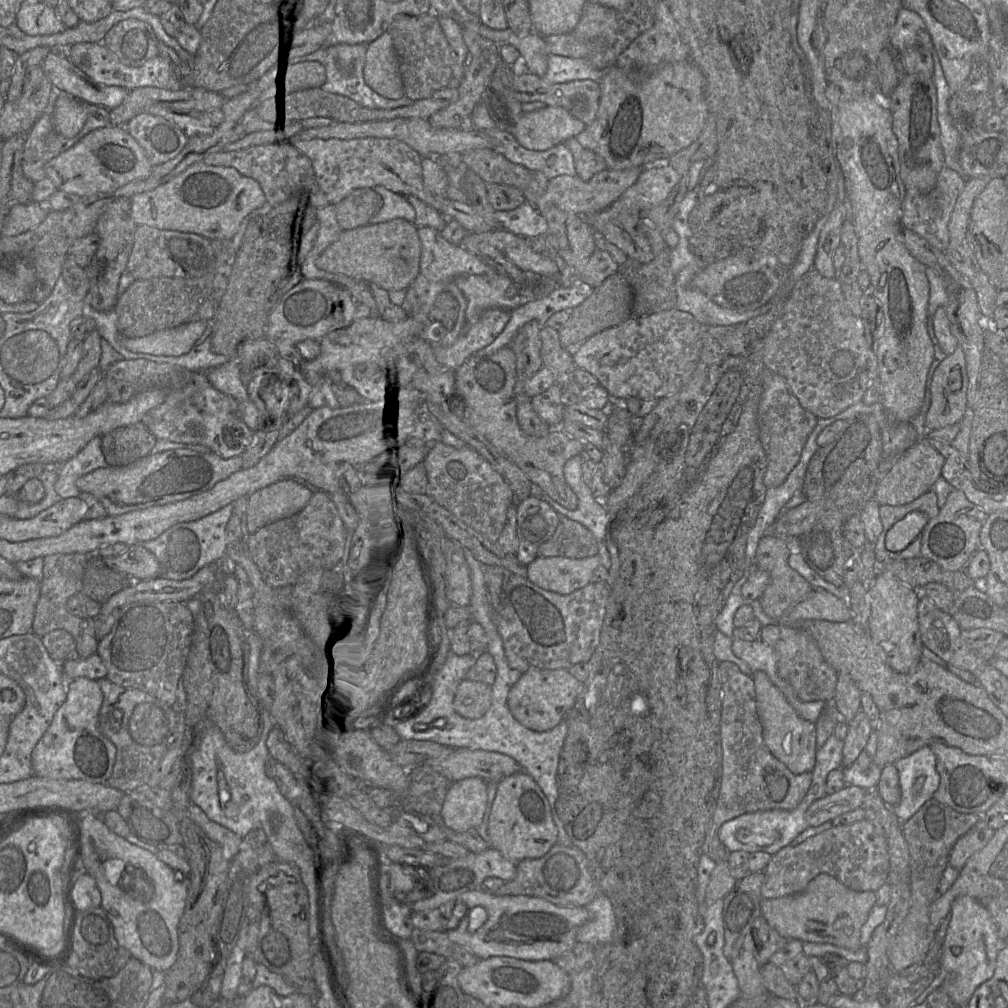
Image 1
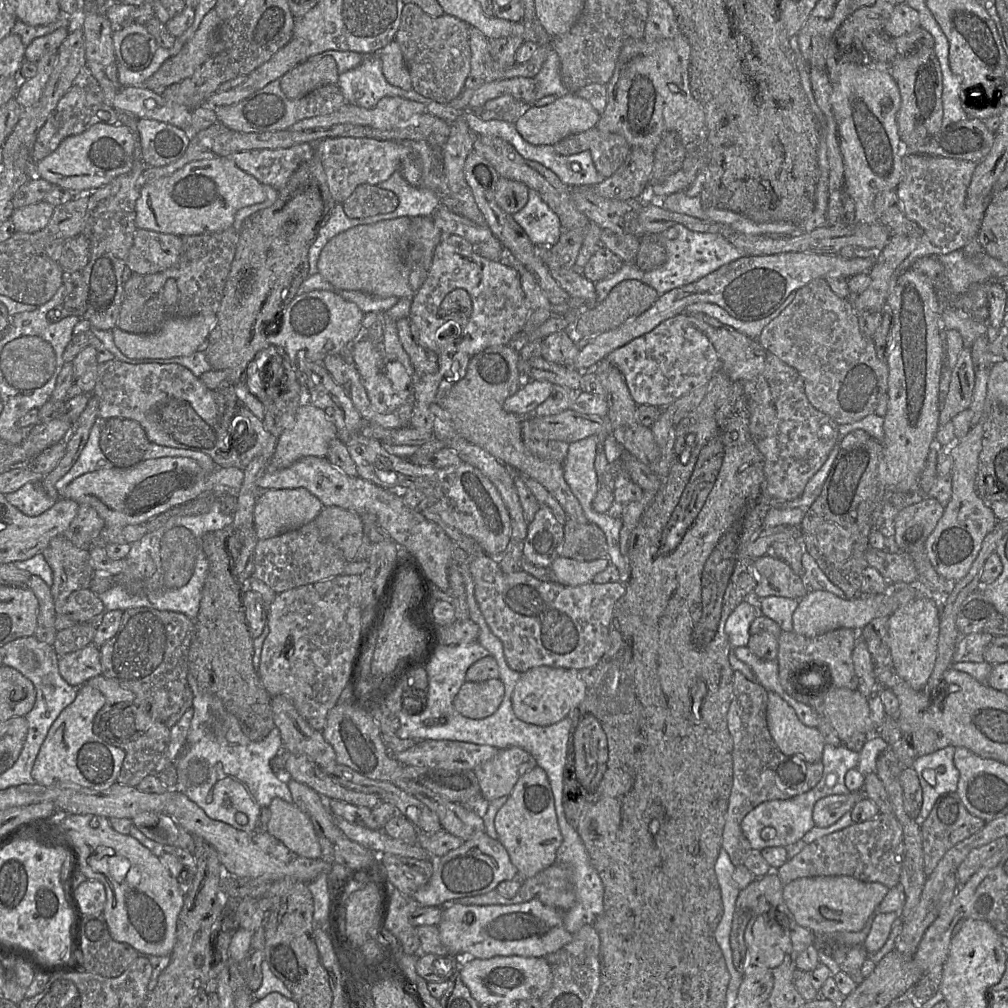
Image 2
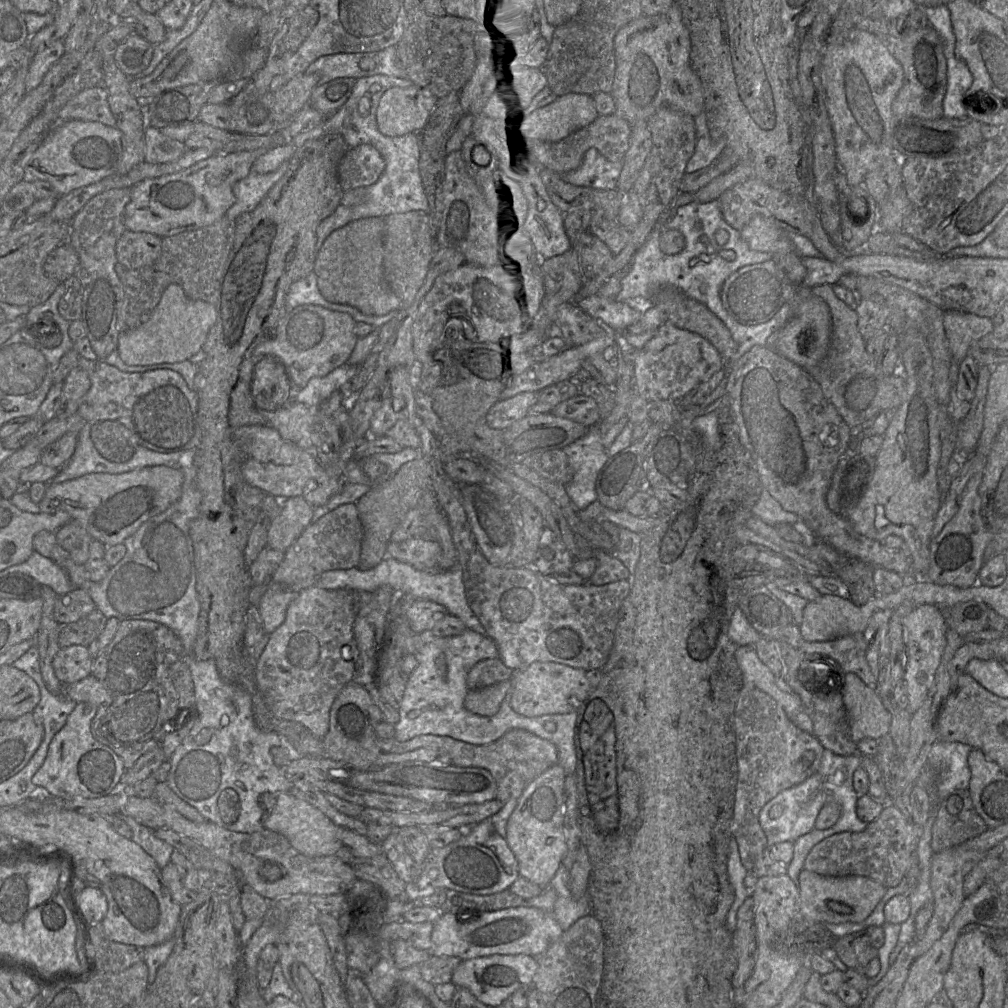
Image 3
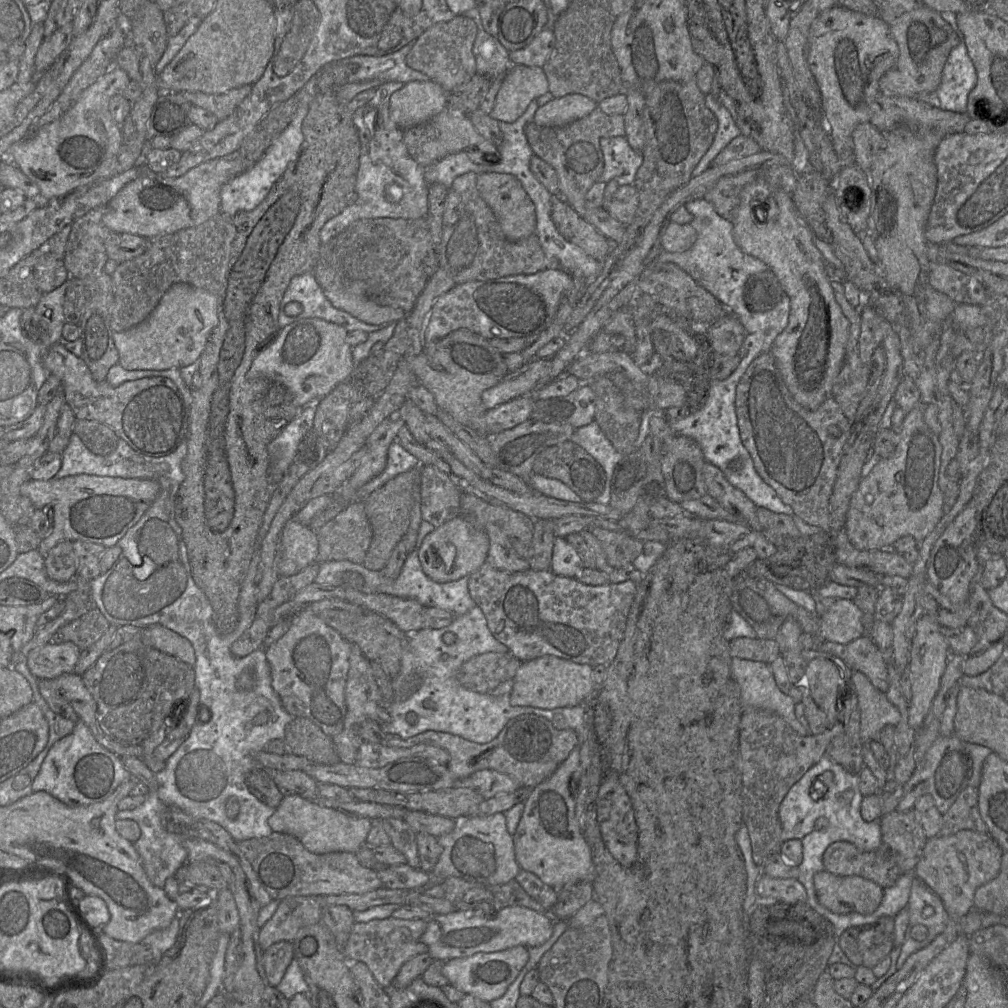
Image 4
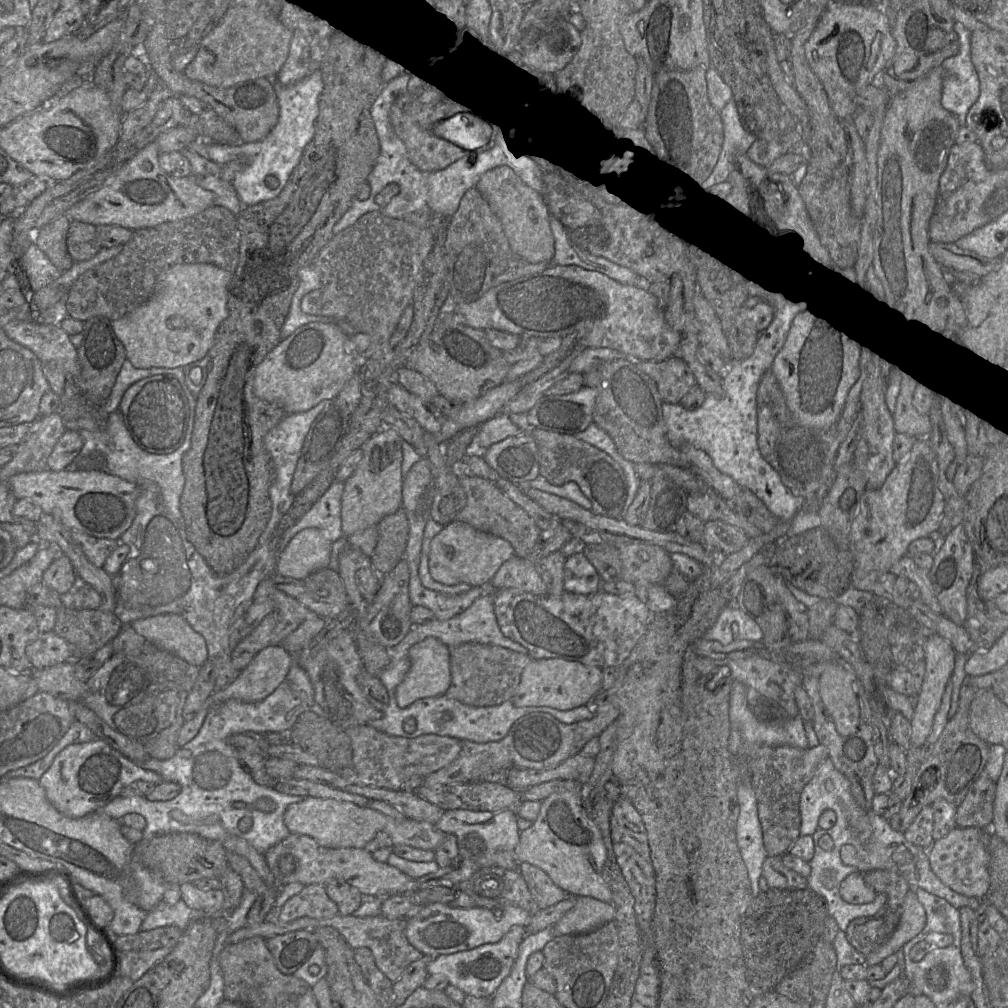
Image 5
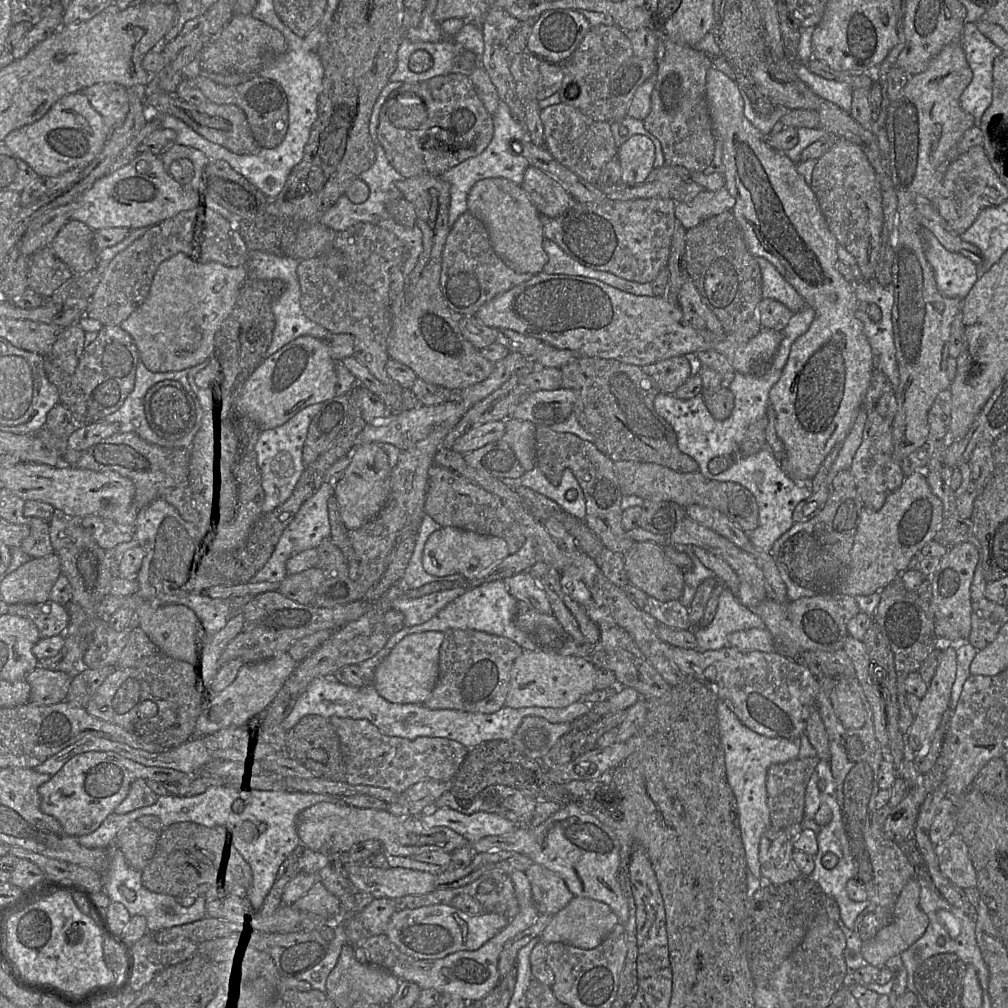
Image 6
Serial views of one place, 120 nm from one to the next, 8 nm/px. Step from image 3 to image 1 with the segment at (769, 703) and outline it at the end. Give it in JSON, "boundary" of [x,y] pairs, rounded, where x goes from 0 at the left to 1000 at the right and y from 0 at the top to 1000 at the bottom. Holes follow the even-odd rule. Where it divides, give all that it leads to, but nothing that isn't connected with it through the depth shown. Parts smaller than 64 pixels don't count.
{"boundary":[[[723,656],[713,657],[713,671],[716,682],[717,768],[711,800],[696,838],[696,846],[710,856],[721,854],[724,846],[712,828],[717,816],[755,804],[787,804],[798,793],[806,776],[806,766],[786,767],[760,741],[750,701],[747,671],[738,669],[731,659]]]}

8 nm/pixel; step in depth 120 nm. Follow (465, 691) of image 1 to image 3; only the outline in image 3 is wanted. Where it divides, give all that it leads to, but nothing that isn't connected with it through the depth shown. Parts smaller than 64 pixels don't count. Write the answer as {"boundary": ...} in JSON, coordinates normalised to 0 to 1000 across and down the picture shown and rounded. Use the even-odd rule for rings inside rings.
{"boundary":[[[502,675],[475,684],[465,684],[460,693],[460,701],[475,710],[489,710],[495,705],[507,681],[507,676]]]}

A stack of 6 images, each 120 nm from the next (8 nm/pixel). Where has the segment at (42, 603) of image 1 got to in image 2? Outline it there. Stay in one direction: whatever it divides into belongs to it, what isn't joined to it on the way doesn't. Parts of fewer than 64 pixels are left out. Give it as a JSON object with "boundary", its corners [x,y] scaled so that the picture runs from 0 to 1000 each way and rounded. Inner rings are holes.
{"boundary":[[[64,532],[54,533],[42,547],[53,569],[50,581],[55,601],[55,623],[60,626],[76,619],[63,609],[67,592],[78,584],[86,584],[94,567],[87,544],[74,542]]]}

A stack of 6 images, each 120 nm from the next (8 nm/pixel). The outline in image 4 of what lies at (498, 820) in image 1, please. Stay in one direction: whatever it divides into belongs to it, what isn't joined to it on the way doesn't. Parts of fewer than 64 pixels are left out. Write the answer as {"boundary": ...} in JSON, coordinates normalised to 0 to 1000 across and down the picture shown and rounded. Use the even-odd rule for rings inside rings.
{"boundary":[[[570,740],[551,765],[528,783],[519,797],[516,814],[508,828],[515,861],[530,867],[551,883],[587,873],[584,841],[570,811],[570,778],[574,759],[574,743]]]}

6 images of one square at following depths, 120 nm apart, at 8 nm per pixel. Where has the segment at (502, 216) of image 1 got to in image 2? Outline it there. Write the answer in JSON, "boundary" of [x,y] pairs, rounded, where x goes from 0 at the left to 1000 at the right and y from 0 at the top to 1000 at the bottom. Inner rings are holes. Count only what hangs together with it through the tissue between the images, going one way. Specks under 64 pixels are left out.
{"boundary":[[[529,188],[524,189],[523,202],[508,213],[531,244],[550,244],[556,237],[558,225],[553,212]]]}

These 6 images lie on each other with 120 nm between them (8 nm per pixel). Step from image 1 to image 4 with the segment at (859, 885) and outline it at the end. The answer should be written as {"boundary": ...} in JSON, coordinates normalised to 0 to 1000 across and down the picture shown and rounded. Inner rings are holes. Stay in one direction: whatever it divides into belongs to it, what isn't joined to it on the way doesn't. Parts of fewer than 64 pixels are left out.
{"boundary":[[[906,802],[897,806],[887,804],[876,808],[872,816],[875,837],[871,842],[859,845],[841,834],[827,834],[816,845],[817,863],[833,869],[853,869],[865,873],[874,881],[883,880],[895,867],[906,865],[920,834],[909,806]]]}

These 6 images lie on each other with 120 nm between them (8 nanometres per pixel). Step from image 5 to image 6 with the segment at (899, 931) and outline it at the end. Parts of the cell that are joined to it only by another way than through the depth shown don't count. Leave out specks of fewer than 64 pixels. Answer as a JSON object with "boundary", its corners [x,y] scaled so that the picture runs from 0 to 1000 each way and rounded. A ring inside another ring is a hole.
{"boundary":[[[910,870],[903,872],[896,880],[887,900],[885,914],[875,921],[866,931],[855,934],[854,946],[862,957],[878,959],[881,951],[894,946],[908,936],[919,924],[922,917],[920,908],[912,899],[912,887],[915,877]]]}

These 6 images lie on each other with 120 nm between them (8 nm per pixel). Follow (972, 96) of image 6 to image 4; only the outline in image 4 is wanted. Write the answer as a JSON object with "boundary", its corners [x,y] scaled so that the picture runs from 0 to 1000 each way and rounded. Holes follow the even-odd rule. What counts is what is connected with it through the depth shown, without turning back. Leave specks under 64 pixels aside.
{"boundary":[[[945,12],[933,14],[950,36],[951,44],[940,55],[933,84],[927,92],[926,103],[937,110],[957,113],[960,94],[968,84],[969,74],[960,56],[955,34],[950,28],[948,14]]]}

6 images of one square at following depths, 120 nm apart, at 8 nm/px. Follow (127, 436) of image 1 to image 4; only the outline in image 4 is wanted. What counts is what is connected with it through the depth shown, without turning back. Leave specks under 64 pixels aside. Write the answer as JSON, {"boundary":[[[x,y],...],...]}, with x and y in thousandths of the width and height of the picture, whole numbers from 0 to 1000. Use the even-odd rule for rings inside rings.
{"boundary":[[[75,416],[72,430],[76,431],[91,448],[101,452],[113,448],[120,437],[109,423],[95,417]]]}

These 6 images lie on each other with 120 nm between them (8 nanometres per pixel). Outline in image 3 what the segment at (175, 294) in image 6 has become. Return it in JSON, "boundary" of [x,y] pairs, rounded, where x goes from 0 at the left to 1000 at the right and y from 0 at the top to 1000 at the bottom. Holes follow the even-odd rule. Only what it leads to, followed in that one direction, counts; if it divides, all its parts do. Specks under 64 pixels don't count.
{"boundary":[[[169,282],[144,320],[118,331],[116,348],[121,358],[128,363],[182,359],[200,346],[214,317],[215,307],[211,302],[188,297],[179,283]]]}

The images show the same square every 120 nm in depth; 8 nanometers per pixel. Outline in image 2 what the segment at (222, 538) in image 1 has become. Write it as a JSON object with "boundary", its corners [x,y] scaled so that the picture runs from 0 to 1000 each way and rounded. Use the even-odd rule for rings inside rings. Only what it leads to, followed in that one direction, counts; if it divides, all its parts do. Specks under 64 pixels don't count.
{"boundary":[[[211,495],[206,507],[195,511],[172,511],[161,521],[130,539],[125,553],[125,563],[120,568],[113,570],[114,578],[109,584],[97,590],[103,599],[104,606],[120,605],[123,607],[129,603],[149,602],[160,606],[178,607],[193,616],[207,562],[200,544],[200,533],[206,528],[220,526],[230,521],[230,516],[231,510],[223,509],[220,506],[219,498]]]}

